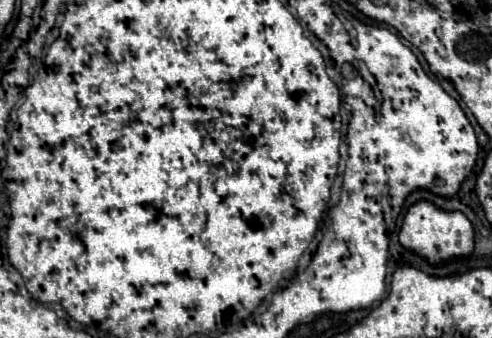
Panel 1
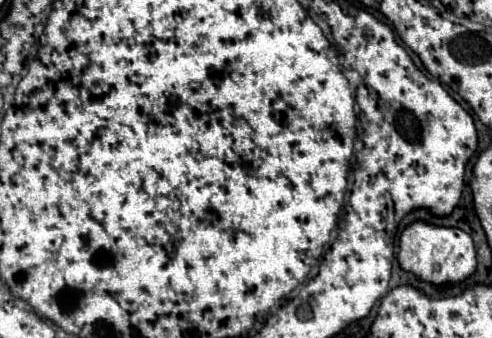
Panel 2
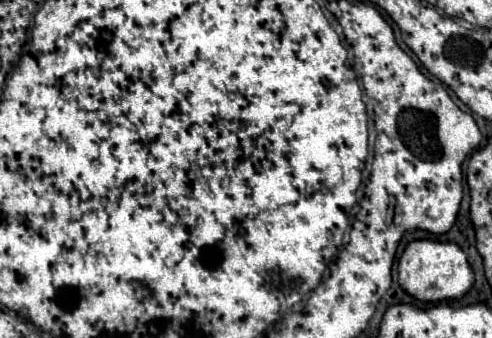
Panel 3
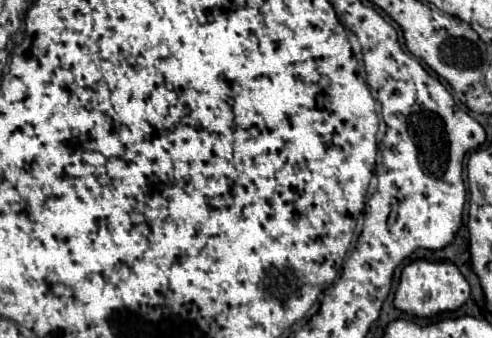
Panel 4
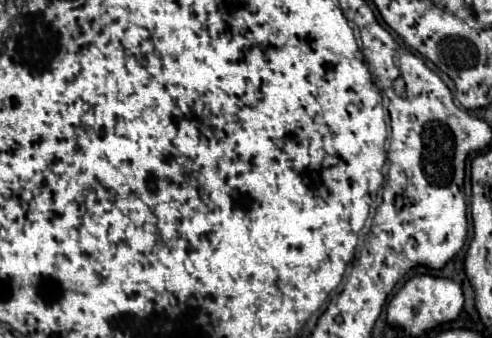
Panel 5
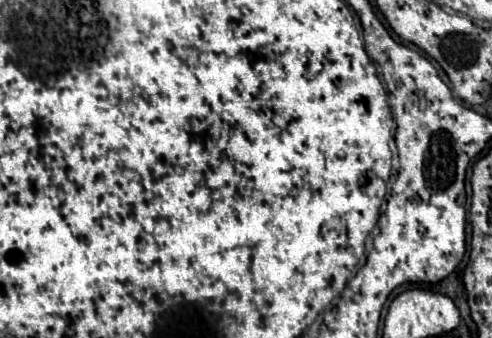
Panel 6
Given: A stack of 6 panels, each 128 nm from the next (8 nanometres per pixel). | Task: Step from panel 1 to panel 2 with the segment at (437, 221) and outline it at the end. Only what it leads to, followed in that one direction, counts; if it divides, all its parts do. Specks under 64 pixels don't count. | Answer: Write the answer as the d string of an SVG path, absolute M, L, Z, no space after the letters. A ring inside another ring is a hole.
M414 222L402 232L398 262L402 270L414 274L418 280L444 288L444 286L460 284L474 274L476 252L470 234L462 232L460 228L444 228L426 222Z

